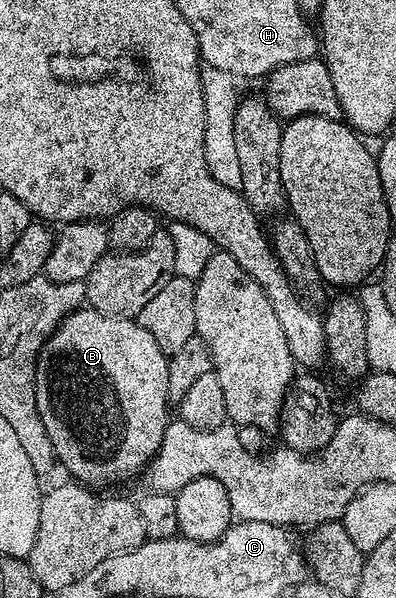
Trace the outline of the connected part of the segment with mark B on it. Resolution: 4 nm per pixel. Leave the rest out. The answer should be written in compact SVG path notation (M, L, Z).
M79 308L70 313L62 320L50 334L49 340L42 346L38 354L38 363L36 364L36 408L40 412L40 420L44 420L44 428L48 432L48 440L52 440L54 457L59 467L63 466L67 470L69 477L78 484L94 484L90 482L114 482L117 478L126 478L130 470L141 471L146 463L153 458L154 453L158 451L160 440L166 431L168 415L166 415L166 406L168 399L166 397L166 388L168 380L168 368L166 363L168 356L152 340L149 332L144 332L140 324L134 318L113 318L107 314L102 314L99 310L89 308Z

